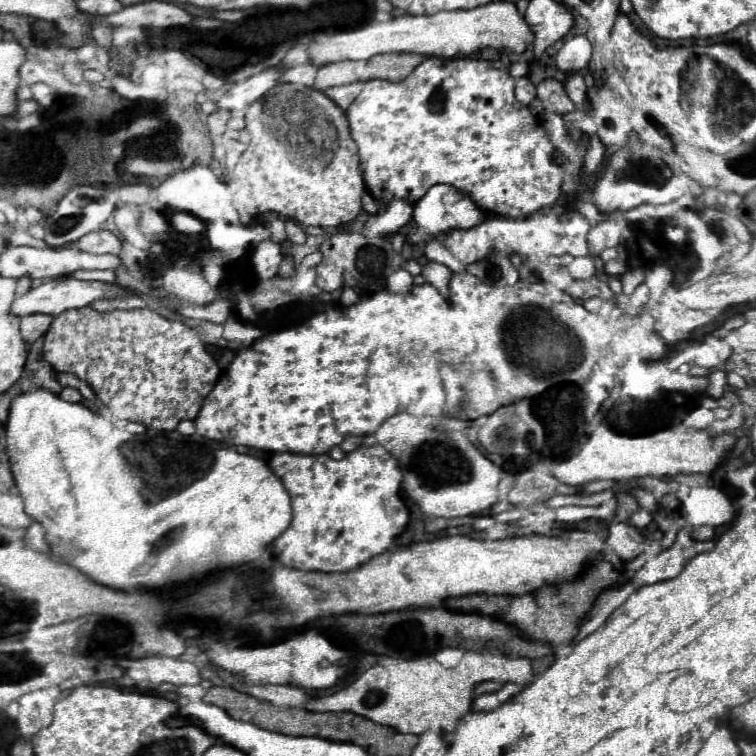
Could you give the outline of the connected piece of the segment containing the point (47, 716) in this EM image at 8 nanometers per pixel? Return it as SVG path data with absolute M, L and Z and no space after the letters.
M42 691L28 693L18 699L20 713L16 719L16 727L22 737L30 737L42 727L48 727L52 723L52 701L42 695Z

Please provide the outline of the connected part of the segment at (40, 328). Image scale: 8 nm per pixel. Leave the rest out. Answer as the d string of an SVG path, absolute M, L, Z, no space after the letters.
M26 315L20 319L20 335L26 343L32 343L48 331L50 323L52 323L50 315Z

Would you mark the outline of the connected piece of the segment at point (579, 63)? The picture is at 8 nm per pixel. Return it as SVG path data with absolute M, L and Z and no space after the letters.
M574 35L564 41L556 53L556 65L562 71L584 71L592 57L592 45L586 35Z

